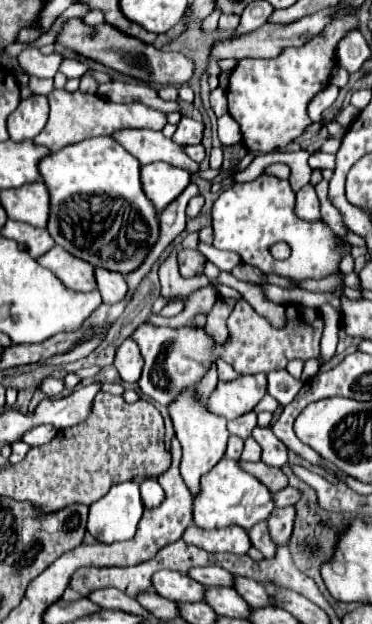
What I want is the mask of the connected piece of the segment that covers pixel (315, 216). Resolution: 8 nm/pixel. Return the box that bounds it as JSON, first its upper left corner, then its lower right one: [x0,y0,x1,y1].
[295,185,323,223]

